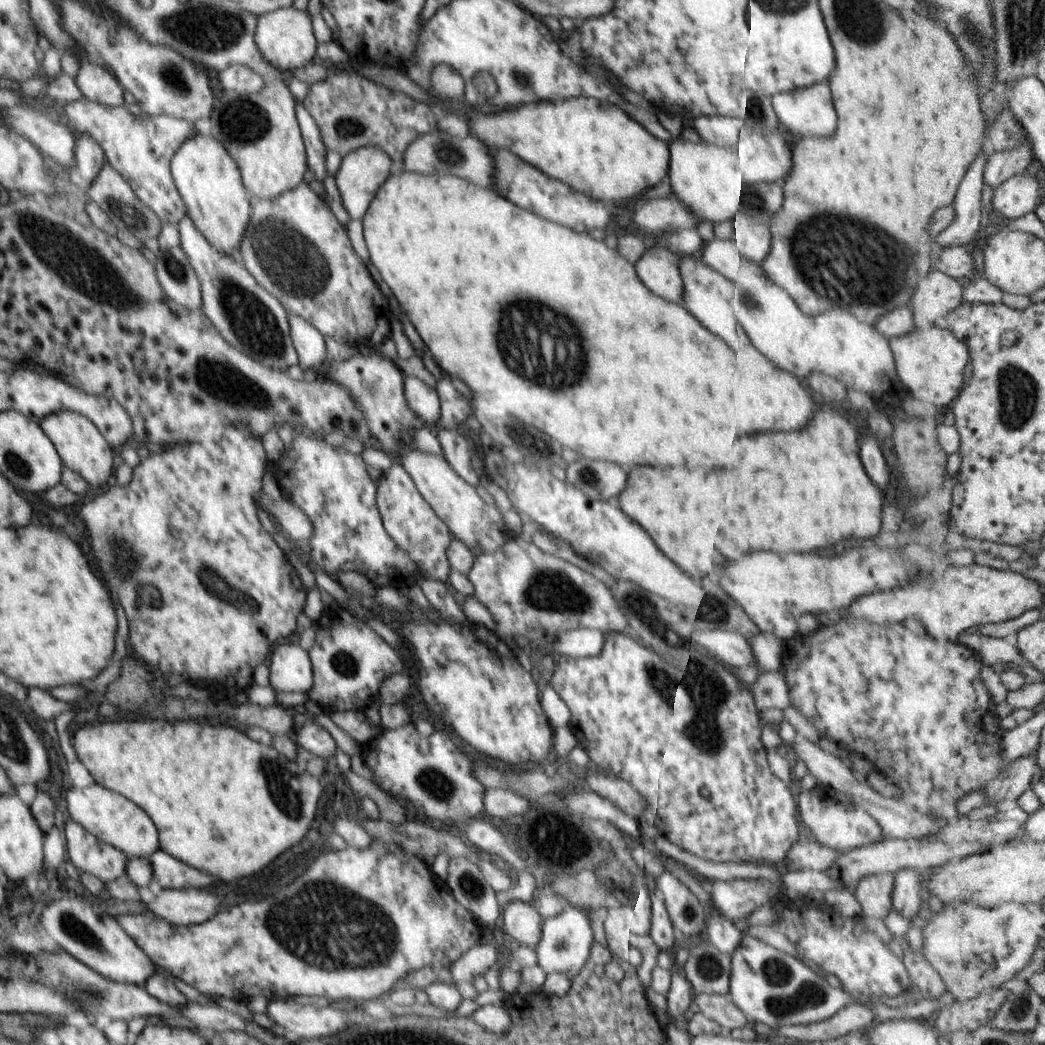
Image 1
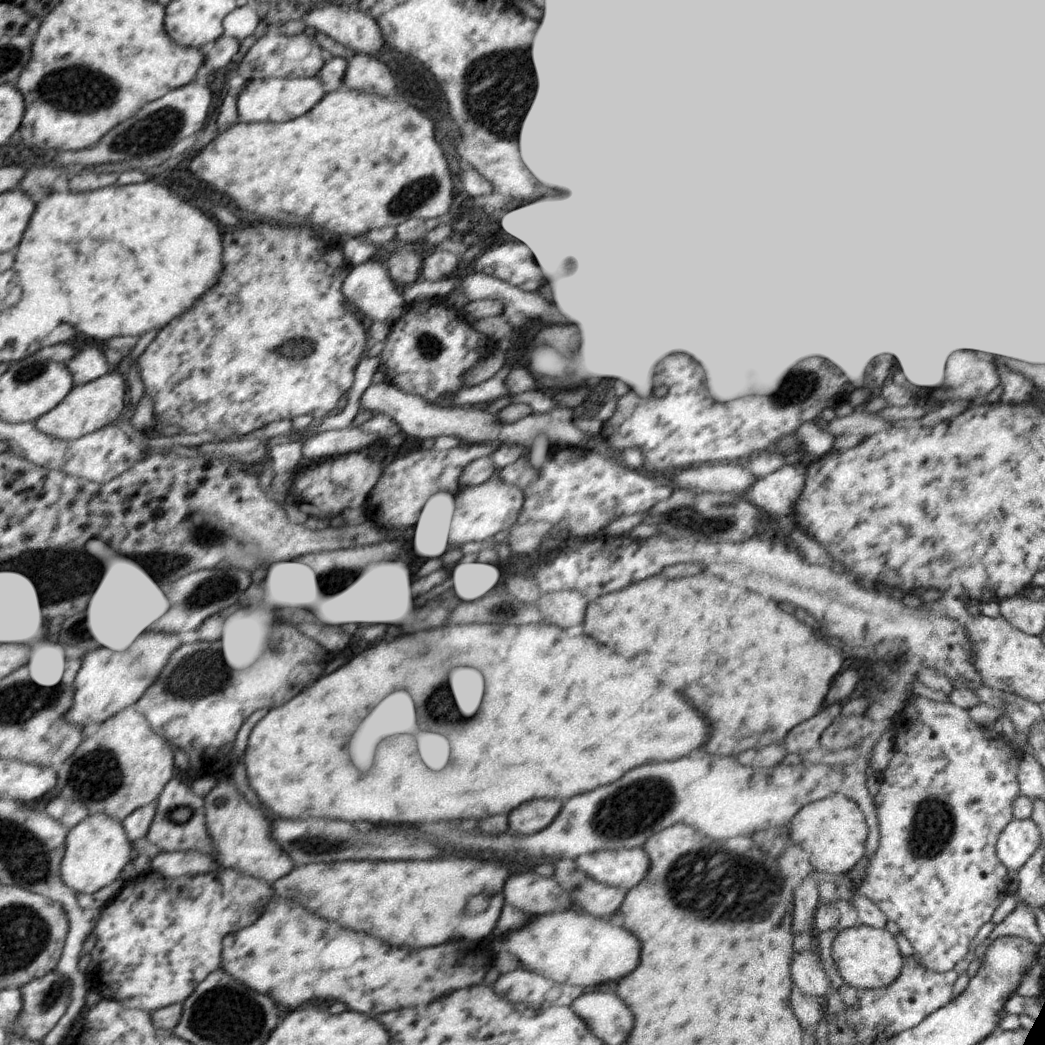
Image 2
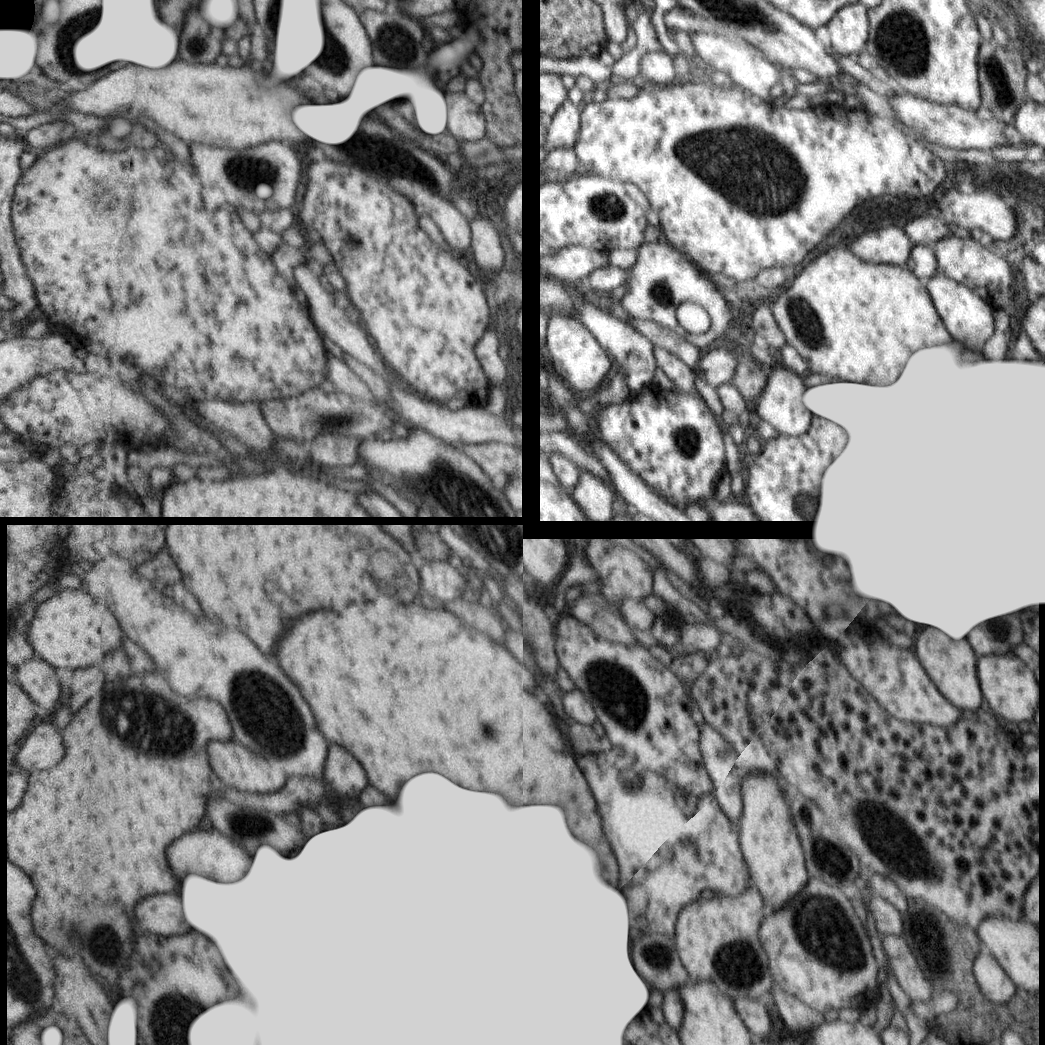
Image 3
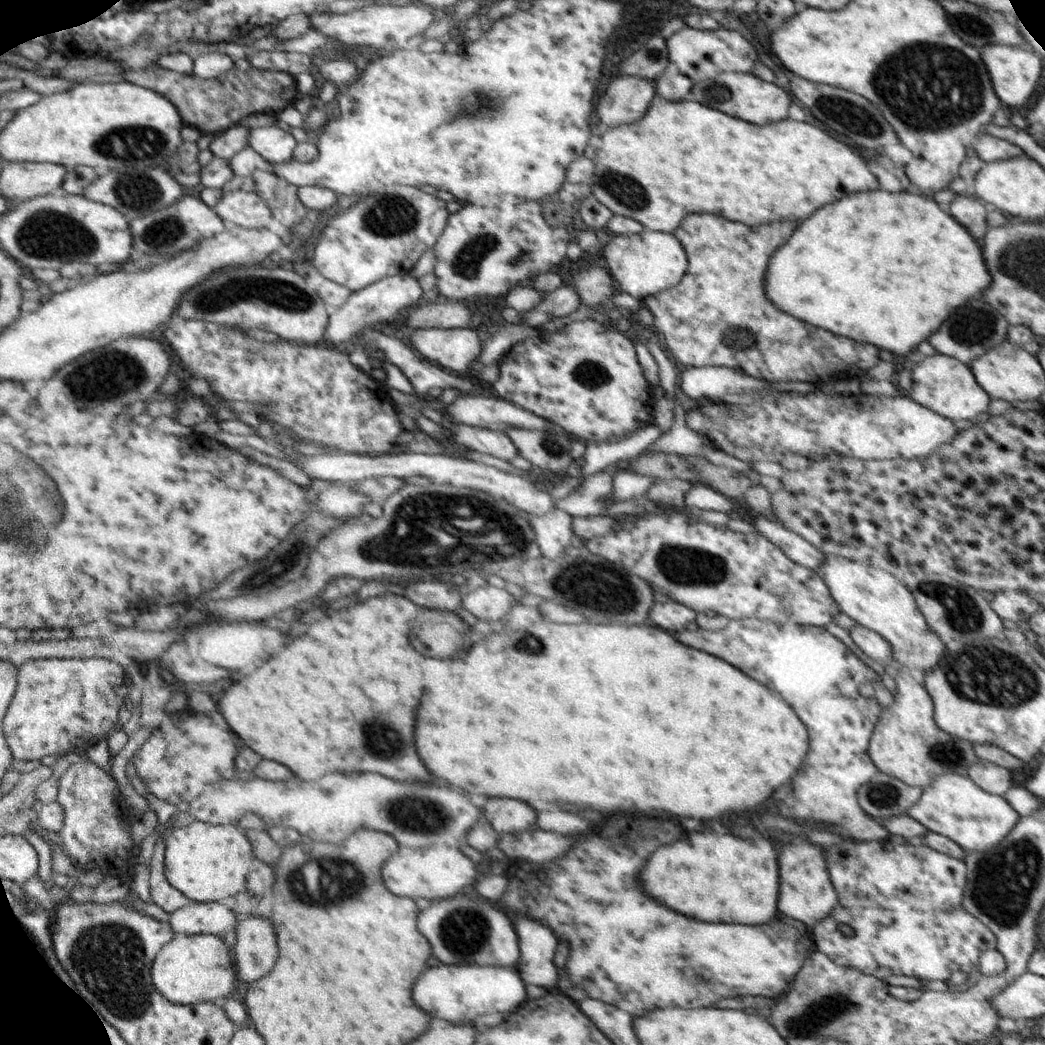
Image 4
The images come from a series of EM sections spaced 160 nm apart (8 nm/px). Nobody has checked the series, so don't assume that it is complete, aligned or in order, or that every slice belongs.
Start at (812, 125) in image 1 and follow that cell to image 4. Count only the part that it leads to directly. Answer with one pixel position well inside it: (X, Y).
(444, 1044)

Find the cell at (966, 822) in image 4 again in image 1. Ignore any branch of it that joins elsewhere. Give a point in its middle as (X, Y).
(284, 37)

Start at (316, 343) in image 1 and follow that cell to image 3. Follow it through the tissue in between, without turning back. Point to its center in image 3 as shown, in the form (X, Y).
(728, 788)

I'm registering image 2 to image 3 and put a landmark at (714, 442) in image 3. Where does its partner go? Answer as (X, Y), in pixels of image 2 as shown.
(418, 347)

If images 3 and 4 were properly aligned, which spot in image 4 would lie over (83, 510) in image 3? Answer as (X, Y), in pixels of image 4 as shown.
(162, 756)

